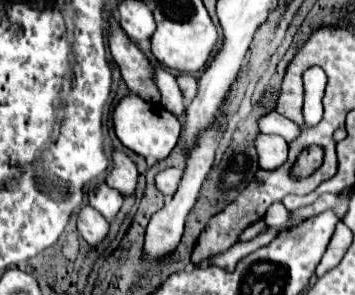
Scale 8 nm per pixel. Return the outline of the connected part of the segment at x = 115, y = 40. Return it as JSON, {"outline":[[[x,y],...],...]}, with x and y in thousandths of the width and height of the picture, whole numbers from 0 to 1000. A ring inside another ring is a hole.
{"outline":[[[313,61],[313,115],[307,115],[307,163],[318,203],[335,217],[341,258],[369,319],[414,339],[420,353],[448,353],[454,319],[431,271],[437,237],[414,190],[363,136],[363,122],[341,102],[341,88]]]}

